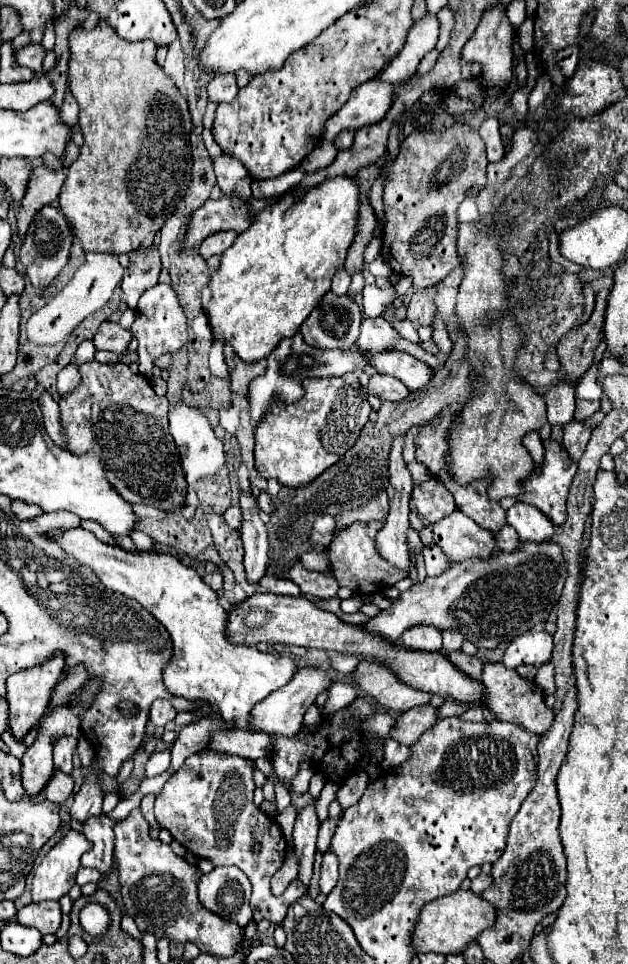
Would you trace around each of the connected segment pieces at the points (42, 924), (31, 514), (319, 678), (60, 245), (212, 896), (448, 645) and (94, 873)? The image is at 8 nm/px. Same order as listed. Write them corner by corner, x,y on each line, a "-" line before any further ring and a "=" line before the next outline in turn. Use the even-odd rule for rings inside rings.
43,900
37,904
31,902
17,912
17,920
23,926
37,928
41,934
55,934
61,924
61,906
53,900
=
15,500
11,506
13,506
15,516
17,516
17,518
21,518
21,520
33,520
35,516
39,516
39,514
41,514
41,512
37,510
37,506
29,506
29,504
19,502
19,500
=
301,668
295,678
291,678
291,682
279,690
275,690
273,694
269,694
263,702
259,702
253,710
251,710
251,720
249,720
249,732
267,732
267,734
275,734
275,736
285,736
285,738
293,738
301,728
303,728
303,714
307,712
307,708
315,702
317,694
327,690
331,686
331,680
327,676
325,670
321,668
=
53,204
49,206
43,206
27,234
25,234
25,240
23,240
23,246
19,250
19,262
25,266
25,274
27,278
31,280
31,284
35,288
45,288
53,282
53,278
63,270
63,266
67,264
69,260
69,248
71,248
71,240
73,240
73,232
71,232
71,226
67,222
67,218
61,214
61,210
=
219,866
199,880
199,900
213,914
247,926
253,918
249,908
251,882
235,866
=
445,630
441,654
447,656
447,652
451,652
451,650
461,650
461,642
463,642
463,634
459,630
=
80,867
76,875
76,884
83,886
87,882
99,882
101,878
100,872
93,868

